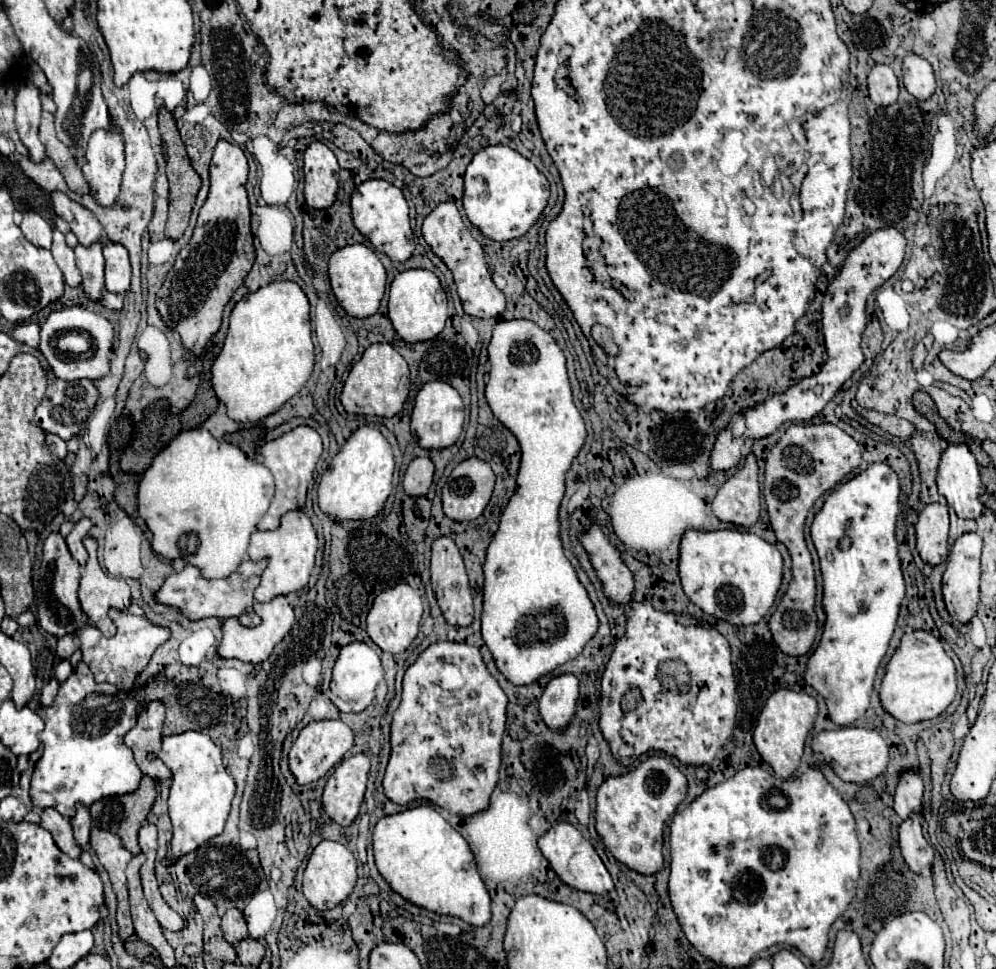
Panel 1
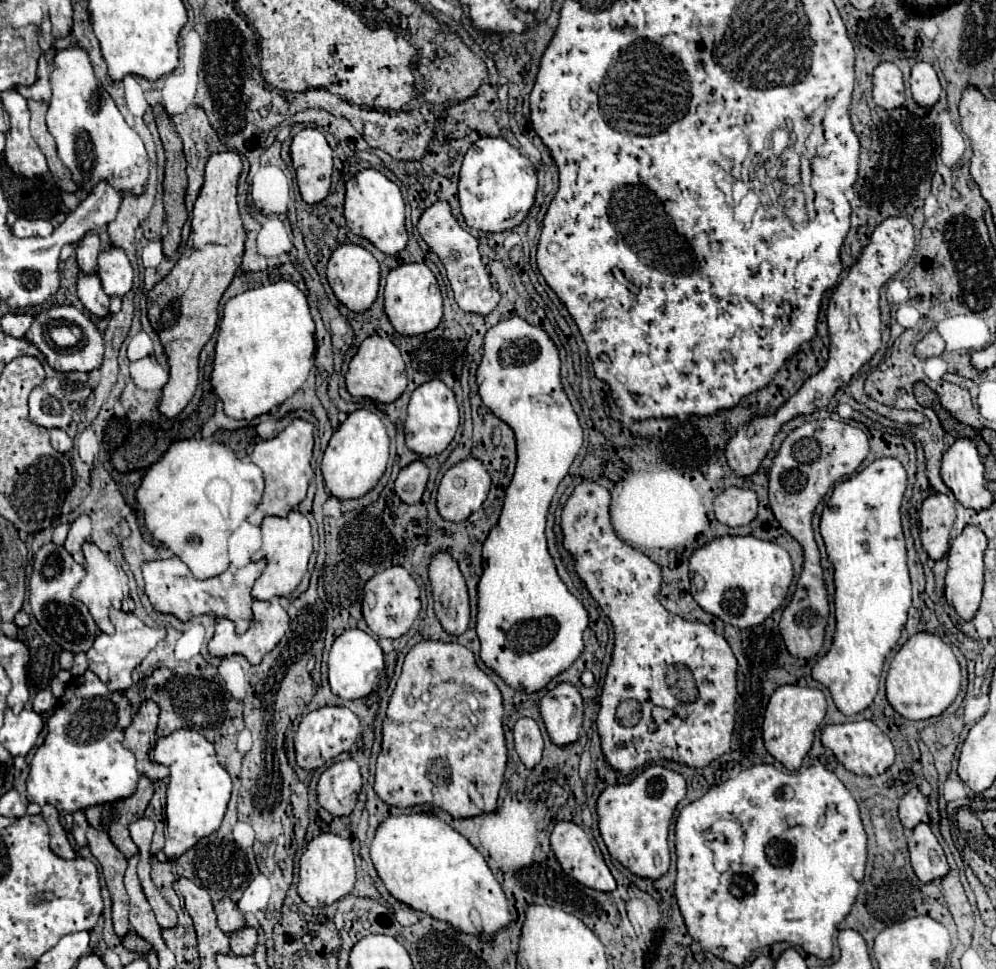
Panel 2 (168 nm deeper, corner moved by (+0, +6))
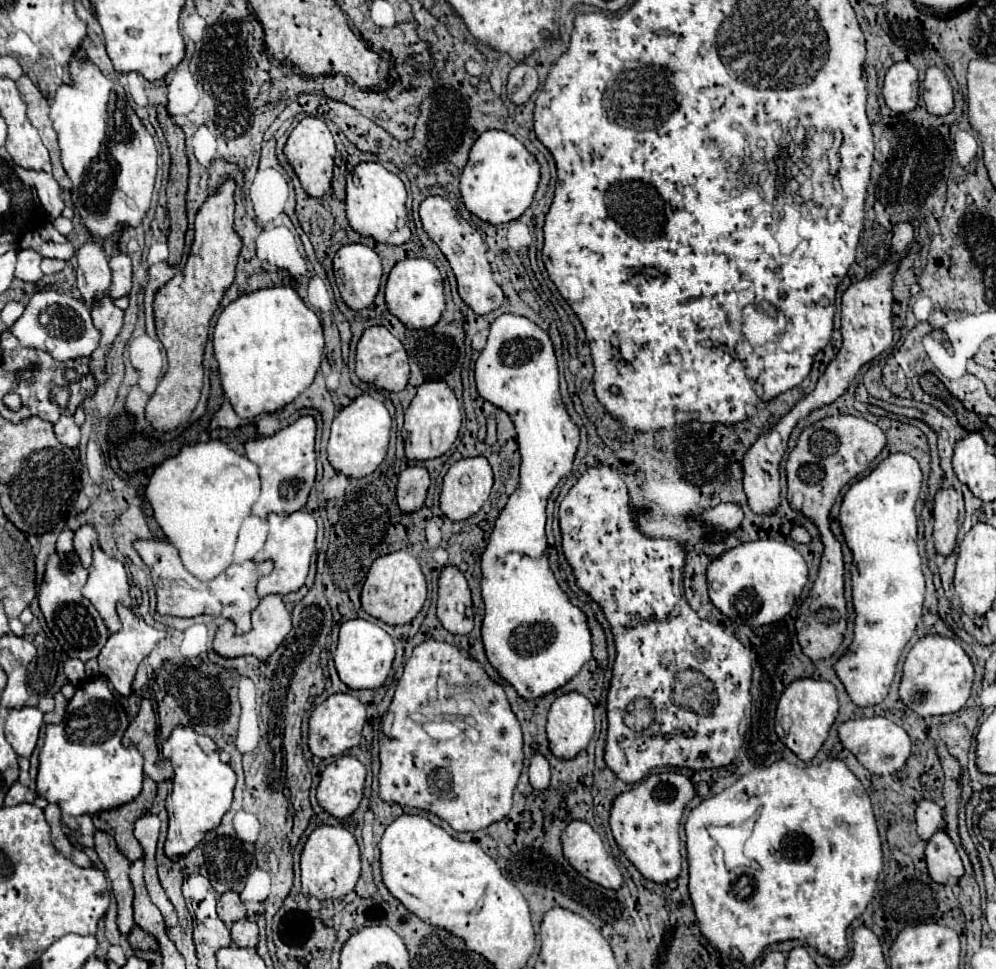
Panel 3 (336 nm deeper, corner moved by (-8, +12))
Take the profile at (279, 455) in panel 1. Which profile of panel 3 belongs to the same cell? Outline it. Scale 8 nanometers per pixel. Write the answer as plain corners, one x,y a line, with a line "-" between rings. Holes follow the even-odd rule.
299,417
293,425
281,429
273,437
255,439
245,443
247,457
253,459
253,463
259,465
261,471
261,497
253,505
253,515
259,515
261,519
267,519
267,513
281,513
289,515
299,511
309,491
313,489
316,476
315,453
316,422
313,417

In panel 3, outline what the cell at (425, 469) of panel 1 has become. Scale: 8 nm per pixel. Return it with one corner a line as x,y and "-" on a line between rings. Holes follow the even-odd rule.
409,465
399,475
397,483
397,503
401,511
421,509
427,489
429,489
429,471
421,465

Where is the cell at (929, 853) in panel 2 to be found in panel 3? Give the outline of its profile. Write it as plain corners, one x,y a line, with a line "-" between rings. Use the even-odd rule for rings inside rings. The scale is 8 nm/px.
943,829
935,831
933,837
927,841
925,859
929,875
937,883
947,883
949,879
959,879
963,875
959,853

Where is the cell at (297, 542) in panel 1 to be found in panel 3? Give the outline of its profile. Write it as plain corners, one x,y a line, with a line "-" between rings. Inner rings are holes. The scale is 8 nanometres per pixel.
295,511
291,515
277,515
277,513
271,513
269,515
269,537
267,537
267,543
265,547
257,553
255,561
265,561
265,559
273,559
275,567
273,571
267,575
267,577
261,577
259,579
259,585
257,585
257,595
259,597
265,597
265,595
271,595
271,593
277,593
277,595
285,595
285,593
293,593
293,591
299,591
305,583
305,577
309,573
309,561
311,561
311,555
315,553
315,535
317,535
317,521
305,511

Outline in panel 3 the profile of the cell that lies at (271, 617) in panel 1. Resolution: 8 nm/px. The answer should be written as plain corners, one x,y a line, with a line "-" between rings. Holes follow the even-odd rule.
267,595
261,599
259,607
253,611
253,629
245,635
235,633
235,623
229,619
219,621
219,629
213,641
215,653
221,657
239,657
239,655
255,655
257,659
265,661
277,647
279,643
289,635
291,631
291,613
287,611
281,595

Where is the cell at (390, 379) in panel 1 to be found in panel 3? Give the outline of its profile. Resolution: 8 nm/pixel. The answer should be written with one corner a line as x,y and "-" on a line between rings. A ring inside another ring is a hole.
369,327
365,329
361,341
357,343
357,363
355,373
361,381
371,383
385,391
403,391
409,383
409,359
403,343
393,337
385,327

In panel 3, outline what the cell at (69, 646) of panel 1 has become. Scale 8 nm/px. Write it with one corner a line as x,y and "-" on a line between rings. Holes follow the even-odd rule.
67,659
67,661
65,661
65,675
67,675
69,683
75,685
75,687
81,685
81,683
87,679
85,667
83,667
83,663
81,663
79,659

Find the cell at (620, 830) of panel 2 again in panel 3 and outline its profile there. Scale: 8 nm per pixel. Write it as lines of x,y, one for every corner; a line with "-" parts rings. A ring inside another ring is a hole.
661,771
645,777
637,787
619,793
613,799
609,825
623,855
639,869
639,873
655,883
667,883
681,871
679,855
679,823
685,805
693,799
691,781
677,771

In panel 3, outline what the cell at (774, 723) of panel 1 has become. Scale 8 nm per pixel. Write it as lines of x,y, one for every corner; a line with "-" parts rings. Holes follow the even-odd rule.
799,679
793,681
781,695
775,715
775,733
801,761
811,761
821,749
827,733
837,717
837,693
829,681

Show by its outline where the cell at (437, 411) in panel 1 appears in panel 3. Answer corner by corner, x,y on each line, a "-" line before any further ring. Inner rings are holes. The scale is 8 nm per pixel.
429,381
423,383
411,405
405,411
405,425
403,425
403,439
405,439
405,453
409,459
425,461
441,457
449,451
449,447
455,443
459,427
461,427
461,409
459,401
453,393
453,389
445,381

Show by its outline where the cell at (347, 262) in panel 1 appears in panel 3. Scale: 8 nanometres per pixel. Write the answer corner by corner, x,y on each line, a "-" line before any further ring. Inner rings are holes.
363,243
343,245
333,259
333,271
339,293
351,309
359,311
373,303
381,285
383,267
371,247

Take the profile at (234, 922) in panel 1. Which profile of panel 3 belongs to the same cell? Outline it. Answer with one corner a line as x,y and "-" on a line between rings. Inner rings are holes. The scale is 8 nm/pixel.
227,891
225,895
221,895
219,903
217,903
217,913
223,919
225,925
233,925
239,919
247,917
247,909
245,903
241,901
241,897
233,891

